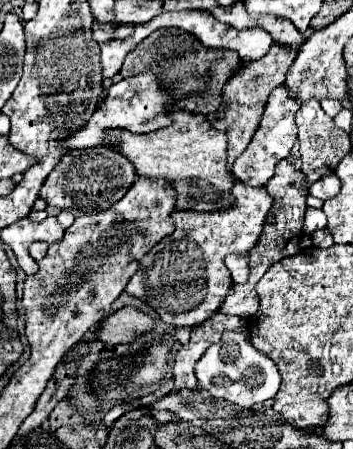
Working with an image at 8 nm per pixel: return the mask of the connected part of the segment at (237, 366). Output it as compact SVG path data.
M226 332L218 344L212 344L196 364L196 378L206 392L230 404L238 404L240 408L262 404L274 398L280 388L278 368L250 344L250 336L244 332Z

